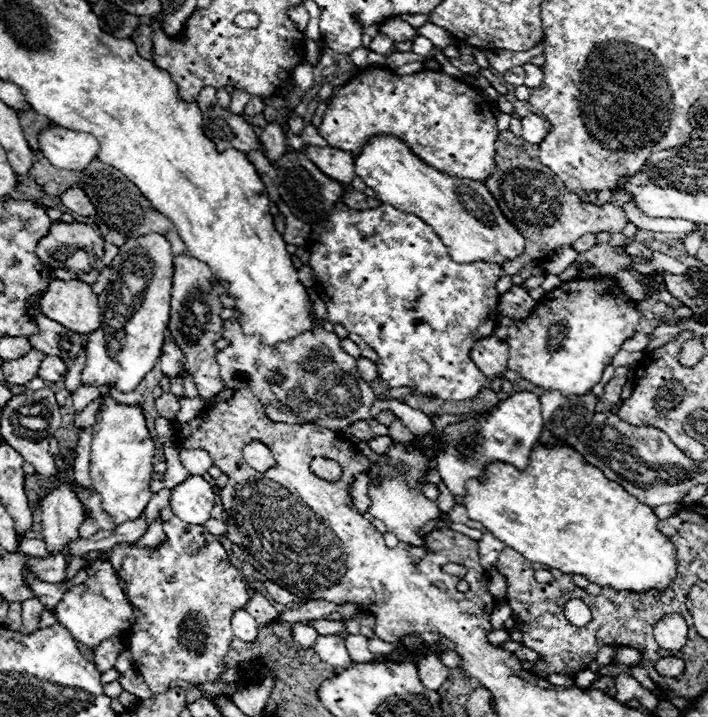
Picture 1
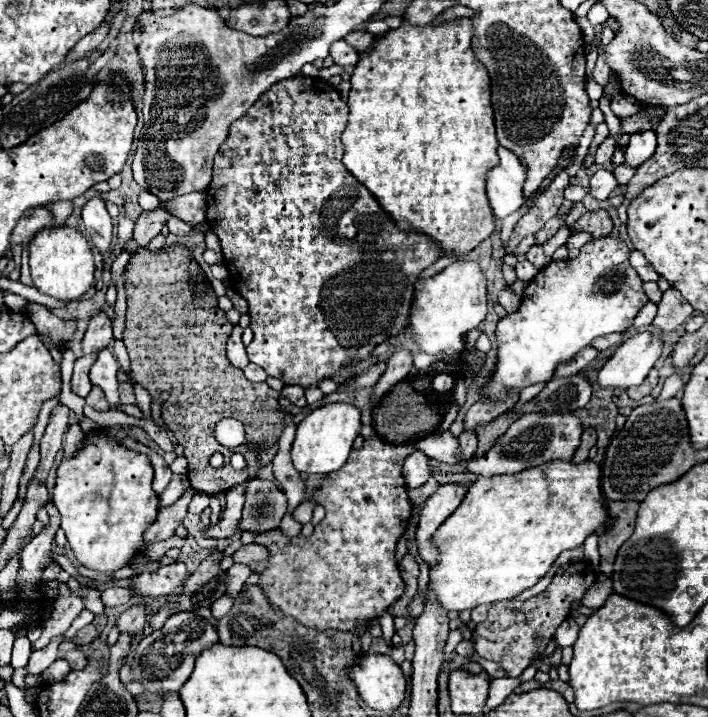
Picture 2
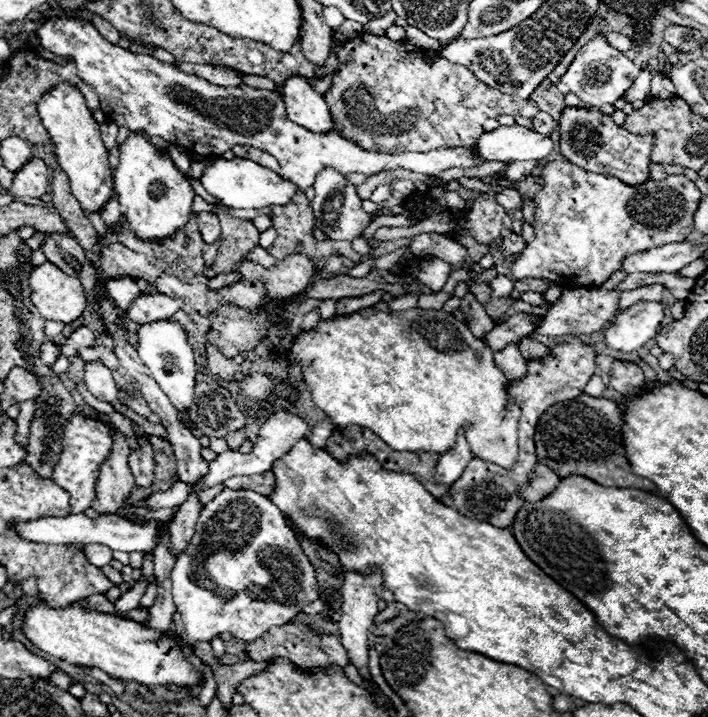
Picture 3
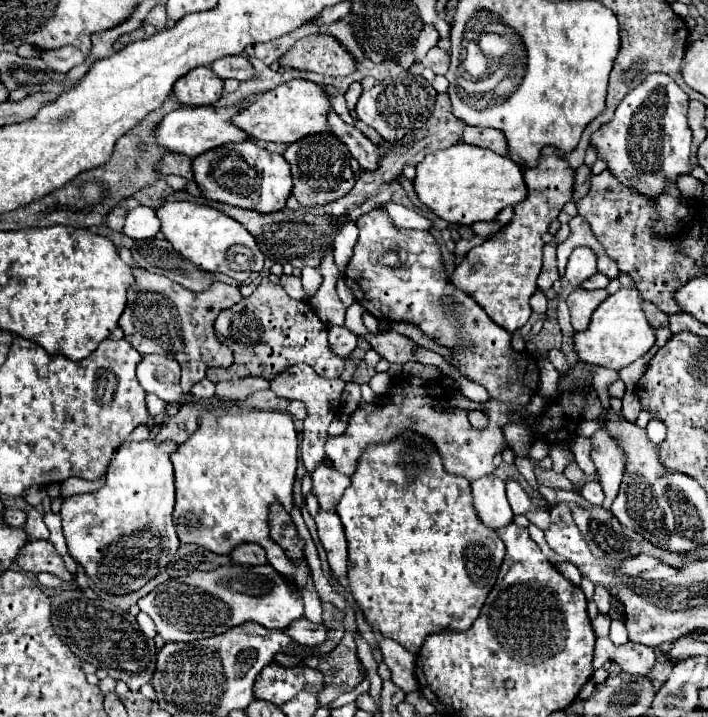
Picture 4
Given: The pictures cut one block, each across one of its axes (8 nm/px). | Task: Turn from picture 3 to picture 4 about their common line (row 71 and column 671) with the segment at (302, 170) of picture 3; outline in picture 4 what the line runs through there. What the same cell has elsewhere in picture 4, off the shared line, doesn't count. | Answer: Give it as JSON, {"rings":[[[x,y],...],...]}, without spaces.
{"rings":[[[648,74],[640,86],[630,90],[616,108],[612,122],[592,134],[592,144],[608,162],[608,170],[624,184],[656,198],[668,180],[690,172],[692,130],[688,126],[688,96],[668,74]]]}

